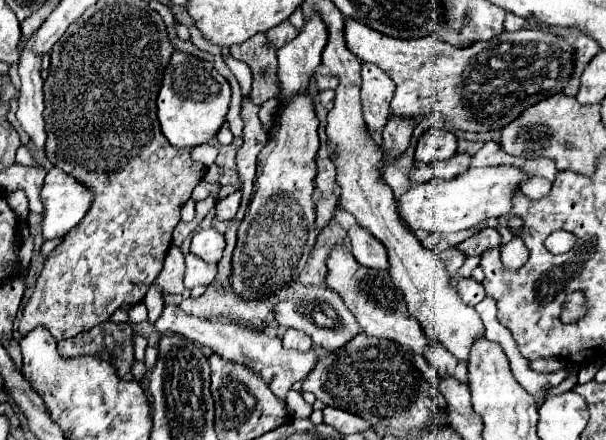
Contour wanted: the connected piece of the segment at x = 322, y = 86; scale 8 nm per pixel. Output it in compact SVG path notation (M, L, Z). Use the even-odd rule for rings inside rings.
M316 74L316 88L322 92L322 90L334 90L338 84L336 84L338 80L334 78L334 76L330 76L330 74Z

